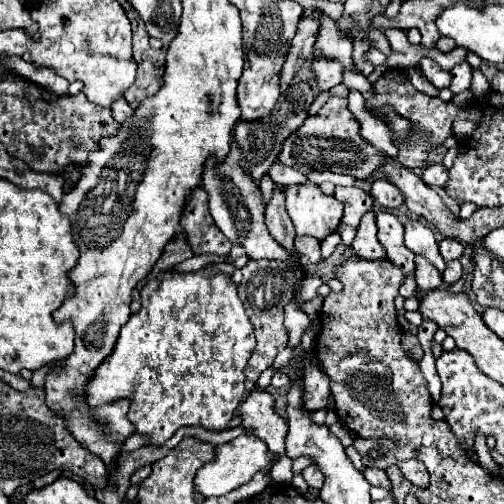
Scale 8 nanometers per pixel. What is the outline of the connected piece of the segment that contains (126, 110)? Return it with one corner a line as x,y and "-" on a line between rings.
122,98
122,100
116,100
114,106
110,106
110,110
112,110
112,116
114,116
116,122
124,122
124,118
132,116
132,112
134,112
134,110
126,104
124,98

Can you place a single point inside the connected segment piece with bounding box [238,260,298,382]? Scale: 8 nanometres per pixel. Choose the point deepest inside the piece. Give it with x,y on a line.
268,285

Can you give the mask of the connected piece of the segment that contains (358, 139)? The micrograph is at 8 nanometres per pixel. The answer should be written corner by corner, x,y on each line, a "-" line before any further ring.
330,96
324,106
314,116
310,116
302,128
298,128
298,132
284,140
278,160
302,174
330,170
336,174
348,174
352,178
366,180
384,164
384,160
388,160
388,154
360,136
360,122
348,110
348,100

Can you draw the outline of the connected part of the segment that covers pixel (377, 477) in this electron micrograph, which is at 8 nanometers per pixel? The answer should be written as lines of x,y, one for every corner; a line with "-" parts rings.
366,468
366,470
364,470
364,478
366,478
372,486
380,486
380,488
390,490
390,480
388,480
388,476
386,476
384,470
378,470
378,468

